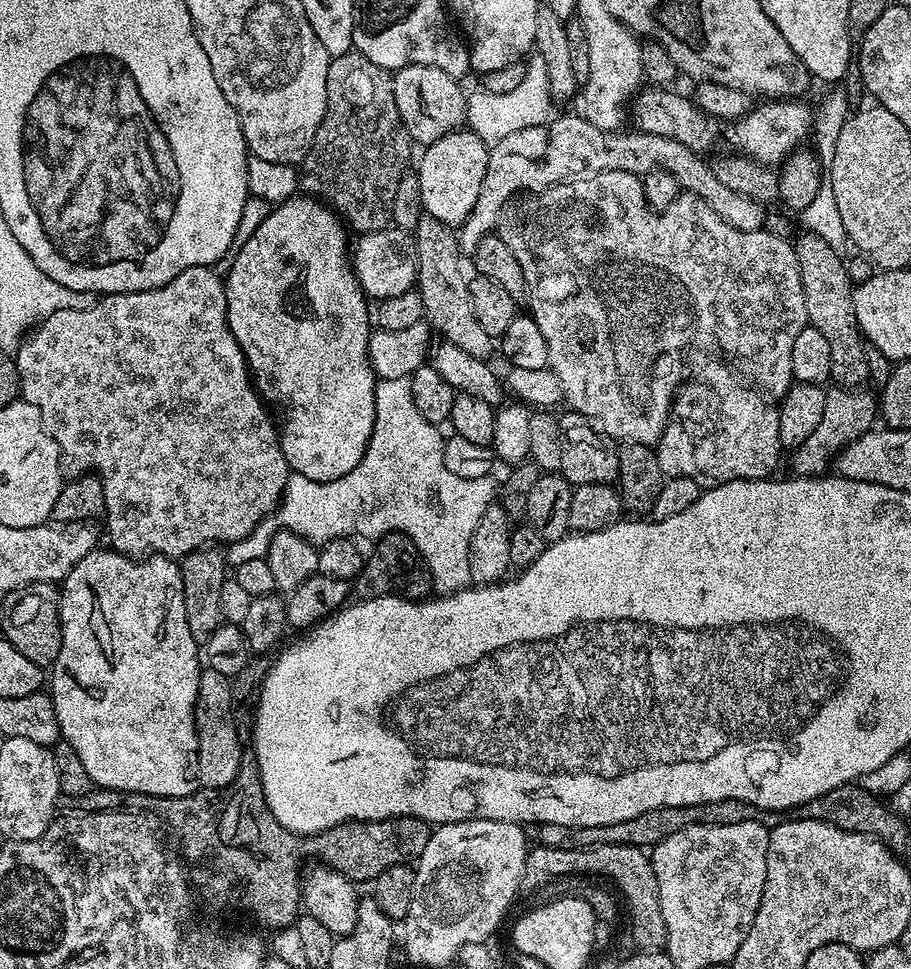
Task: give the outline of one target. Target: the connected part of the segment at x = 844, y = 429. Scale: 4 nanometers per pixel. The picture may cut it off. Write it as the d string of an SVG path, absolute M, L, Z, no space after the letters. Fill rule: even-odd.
M829 387L826 391L826 406L822 409L822 418L818 427L810 433L810 438L802 446L791 449L792 472L797 476L818 476L829 471L830 465L839 456L842 449L854 442L862 434L873 431L878 420L878 400L863 387ZM873 423L873 424L872 424ZM829 464L829 468L828 468Z

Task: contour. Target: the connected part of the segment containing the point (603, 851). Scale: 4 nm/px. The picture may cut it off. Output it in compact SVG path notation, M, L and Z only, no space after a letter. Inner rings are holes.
M537 843L535 846L529 847L528 853L526 854L526 866L522 870L520 887L525 893L528 891L528 894L532 894L535 893L536 889L546 886L550 882L561 880L563 876L574 876L577 874L591 874L593 877L609 876L609 878L612 879L618 887L620 887L621 893L619 892L619 895L622 897L622 900L622 895L624 895L624 900L626 903L628 903L628 916L630 919L632 919L632 940L634 943L636 943L635 947L640 950L660 950L664 948L664 943L666 942L666 921L662 919L662 906L658 902L658 882L654 878L654 866L652 865L649 853L645 851L643 847L637 846L635 844L596 844L592 848L574 848L571 846L567 848L555 848L554 846L546 846L545 844Z

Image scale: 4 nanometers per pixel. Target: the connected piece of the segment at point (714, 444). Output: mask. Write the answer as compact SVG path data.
M727 363L724 364L708 364L697 370L693 380L688 378L681 383L672 401L671 415L660 435L660 442L654 448L665 477L694 478L694 482L698 482L704 490L731 480L763 480L771 477L782 455L778 434L779 407L765 393L745 383Z

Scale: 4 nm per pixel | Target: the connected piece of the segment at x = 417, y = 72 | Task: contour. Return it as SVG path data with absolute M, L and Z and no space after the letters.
M411 64L405 68L395 69L392 76L392 89L394 90L394 102L398 106L398 114L410 134L413 145L427 146L438 142L446 134L463 129L468 119L468 98L461 81L454 79L446 70L438 70L434 66L422 66Z

